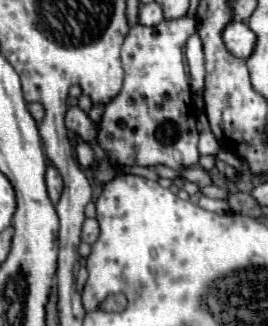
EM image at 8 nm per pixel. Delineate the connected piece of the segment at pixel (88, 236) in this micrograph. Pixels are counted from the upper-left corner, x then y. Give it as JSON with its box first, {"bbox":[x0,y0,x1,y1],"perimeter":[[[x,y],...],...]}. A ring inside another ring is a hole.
{"bbox":[81,218,99,244],"perimeter":[[[87,218],[83,224],[83,232],[81,232],[81,240],[87,244],[93,244],[99,238],[99,224],[95,218]]]}

